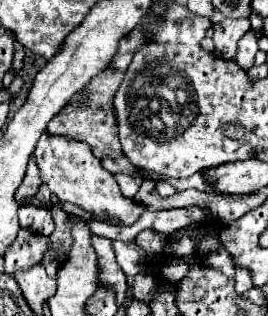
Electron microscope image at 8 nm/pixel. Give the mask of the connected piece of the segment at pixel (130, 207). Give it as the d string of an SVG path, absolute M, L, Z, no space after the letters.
M43 133L43 137L35 147L35 157L41 169L41 177L49 185L49 191L55 193L61 201L79 205L81 209L91 213L97 221L111 225L117 221L121 227L127 227L135 223L147 209L143 203L125 197L115 181L115 175L105 171L101 161L91 153L91 149L87 149L87 145L79 141L71 141L65 137L51 137L49 133Z

